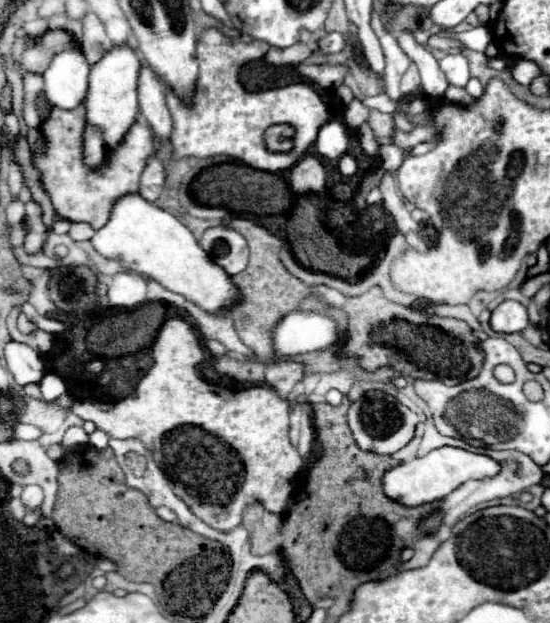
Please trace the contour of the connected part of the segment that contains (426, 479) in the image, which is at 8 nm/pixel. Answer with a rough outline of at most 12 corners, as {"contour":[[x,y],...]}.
{"contour":[[436,448],[382,476],[404,506],[448,496],[500,466],[462,448]]}

